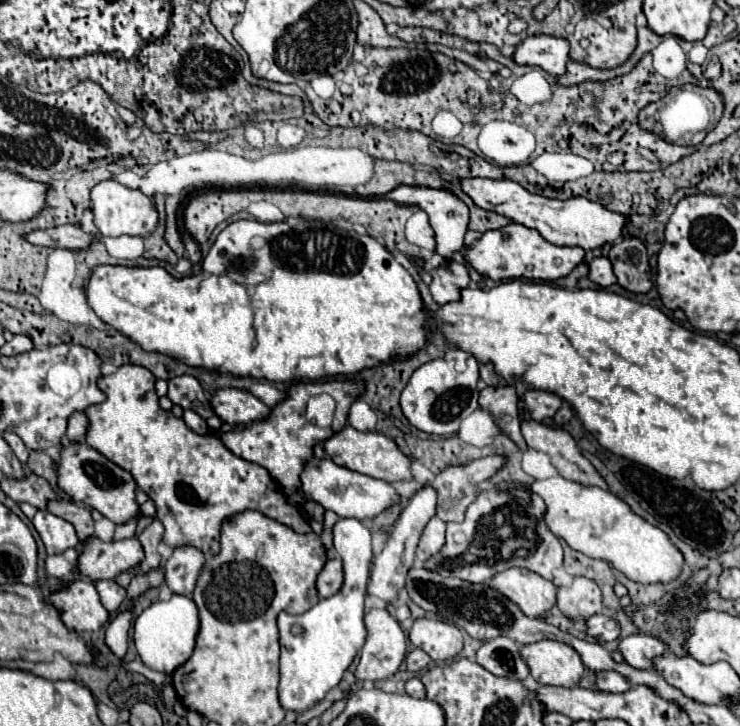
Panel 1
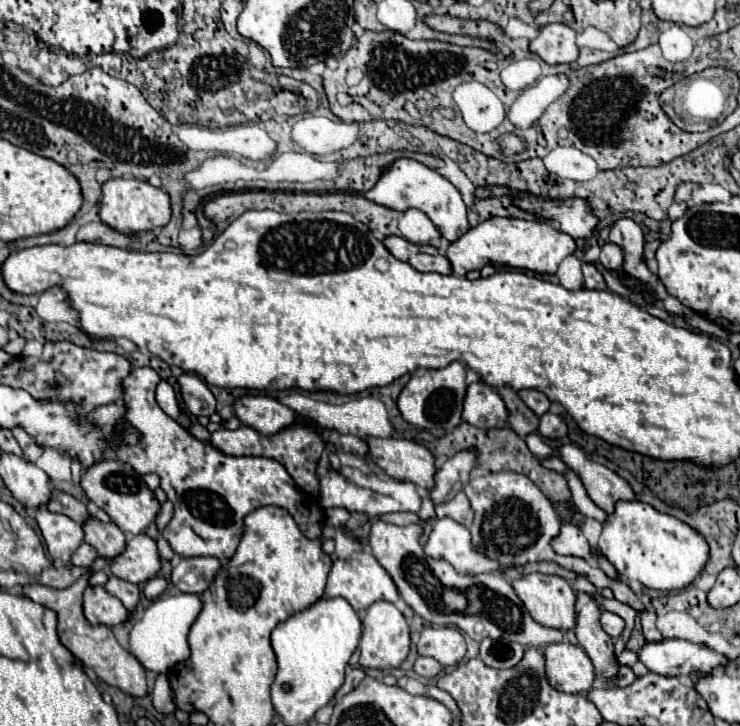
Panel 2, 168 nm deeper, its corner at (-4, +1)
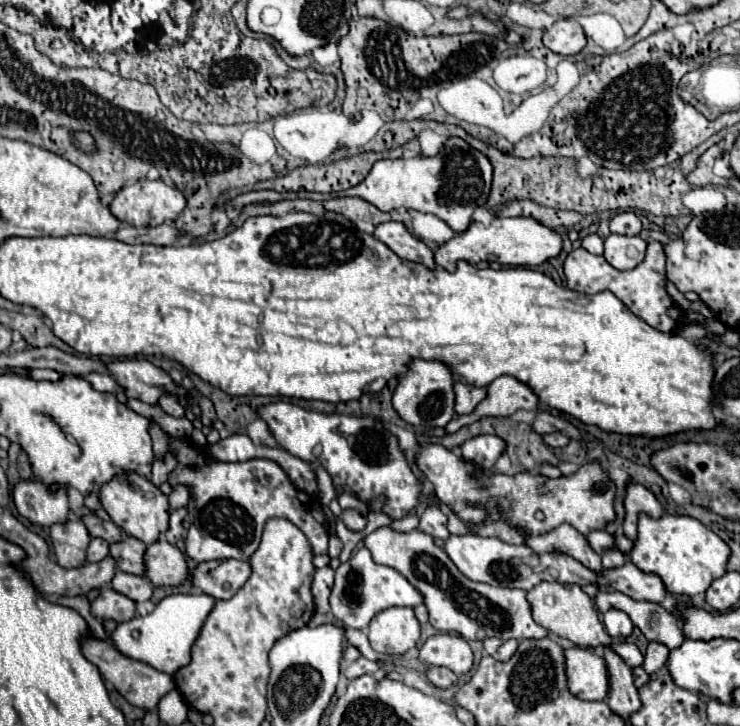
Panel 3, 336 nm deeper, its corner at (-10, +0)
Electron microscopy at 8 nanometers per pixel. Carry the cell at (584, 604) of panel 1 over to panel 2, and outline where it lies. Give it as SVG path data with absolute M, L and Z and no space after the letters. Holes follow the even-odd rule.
M579 592L577 594L575 634L577 634L579 644L591 658L597 676L605 678L609 682L609 678L613 678L613 674L617 674L619 662L613 652L611 636L605 634L605 630L599 624L599 614L601 614L601 610L599 610L597 602L589 594Z

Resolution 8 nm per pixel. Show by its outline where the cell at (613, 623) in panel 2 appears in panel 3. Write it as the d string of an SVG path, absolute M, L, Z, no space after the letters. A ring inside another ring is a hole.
M611 609L611 611L605 613L603 625L605 625L609 637L611 639L617 639L617 641L629 637L631 631L633 631L633 623L631 623L629 615L623 613L623 611L615 611L615 609Z

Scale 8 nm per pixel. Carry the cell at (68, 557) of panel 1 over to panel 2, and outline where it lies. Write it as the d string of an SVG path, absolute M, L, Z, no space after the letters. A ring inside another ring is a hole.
M85 542L71 556L71 564L73 566L91 566L95 560L97 560L97 550L93 546L85 544Z

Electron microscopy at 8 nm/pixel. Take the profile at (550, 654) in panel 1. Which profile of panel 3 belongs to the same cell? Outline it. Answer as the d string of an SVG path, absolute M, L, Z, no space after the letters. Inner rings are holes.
M585 647L565 649L565 673L569 691L587 701L603 701L609 691L609 675L601 655Z

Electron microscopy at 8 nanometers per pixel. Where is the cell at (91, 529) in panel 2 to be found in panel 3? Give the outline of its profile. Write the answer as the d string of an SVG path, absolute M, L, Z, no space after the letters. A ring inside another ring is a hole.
M127 535L123 541L119 543L111 543L111 557L115 559L115 565L119 571L131 573L131 575L143 575L145 567L143 567L143 553L145 553L145 545Z

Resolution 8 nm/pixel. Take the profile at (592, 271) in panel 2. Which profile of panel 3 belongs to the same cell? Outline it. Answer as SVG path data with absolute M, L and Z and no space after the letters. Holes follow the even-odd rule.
M649 243L645 261L639 263L639 267L635 267L631 271L619 271L615 267L609 267L605 257L591 255L585 249L573 249L565 261L565 277L567 277L567 287L573 291L579 291L579 293L611 291L637 317L641 317L643 321L647 321L651 327L655 327L659 331L669 333L679 323L687 323L679 305L675 305L673 299L665 291L665 253L663 253L661 243Z

